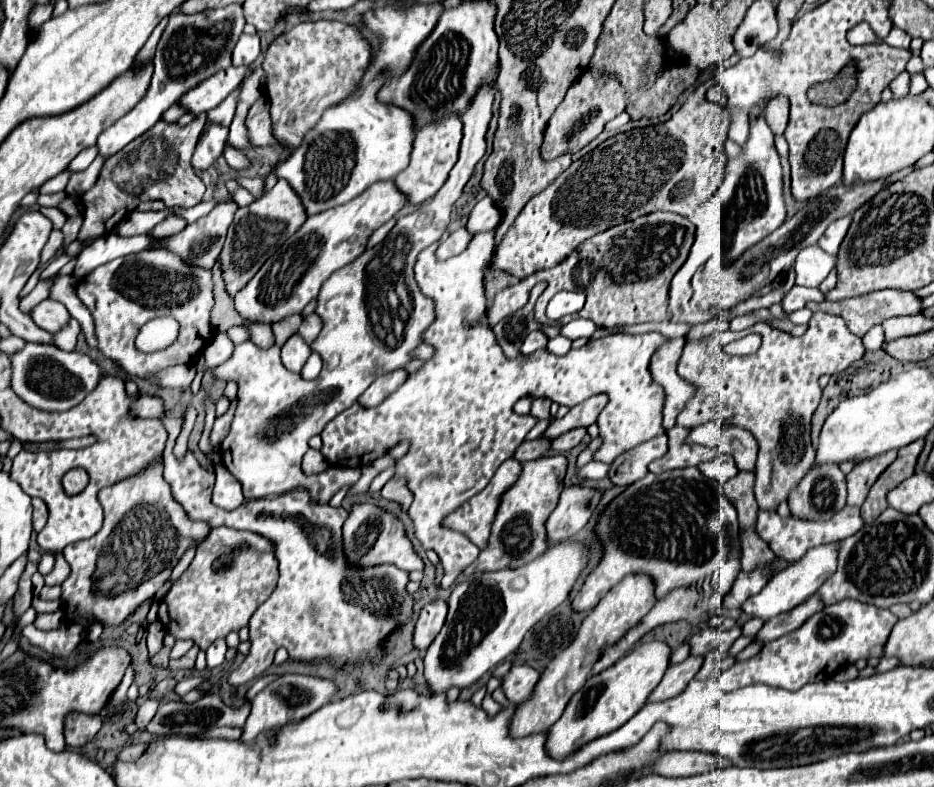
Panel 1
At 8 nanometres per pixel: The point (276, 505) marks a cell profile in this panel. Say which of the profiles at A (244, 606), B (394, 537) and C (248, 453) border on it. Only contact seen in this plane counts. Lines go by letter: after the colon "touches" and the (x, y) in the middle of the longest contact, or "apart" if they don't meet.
A: touches (274, 554)
B: touches (364, 567)
C: touches (274, 496)

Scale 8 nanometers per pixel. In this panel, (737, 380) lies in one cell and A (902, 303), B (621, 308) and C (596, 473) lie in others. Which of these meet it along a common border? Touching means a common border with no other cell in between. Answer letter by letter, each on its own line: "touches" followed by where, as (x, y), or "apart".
A: touches (842, 318)
B: apart
C: apart

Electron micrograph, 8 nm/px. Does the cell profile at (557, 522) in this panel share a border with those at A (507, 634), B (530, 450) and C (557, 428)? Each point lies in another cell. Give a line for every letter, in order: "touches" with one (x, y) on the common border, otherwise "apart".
A: touches (562, 542)
B: apart
C: apart

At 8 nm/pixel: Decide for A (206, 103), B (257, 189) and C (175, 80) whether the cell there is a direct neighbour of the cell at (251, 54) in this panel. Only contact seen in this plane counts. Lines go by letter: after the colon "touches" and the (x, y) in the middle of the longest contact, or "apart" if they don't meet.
A: touches (240, 66)
B: apart
C: touches (233, 48)

